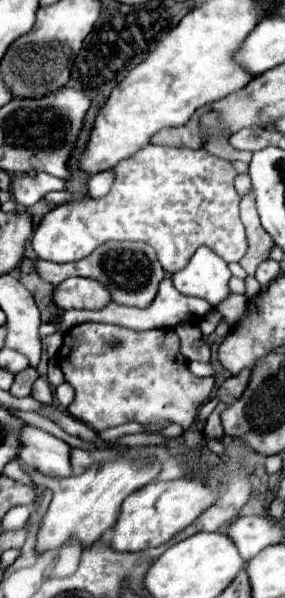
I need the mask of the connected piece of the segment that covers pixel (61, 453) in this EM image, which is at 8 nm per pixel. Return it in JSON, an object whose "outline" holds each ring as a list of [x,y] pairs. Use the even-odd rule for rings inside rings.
{"outline":[[[24,426],[22,434],[22,450],[20,450],[20,460],[38,472],[46,476],[58,476],[58,478],[68,478],[72,476],[72,464],[70,464],[70,446],[36,428],[36,426]]]}

